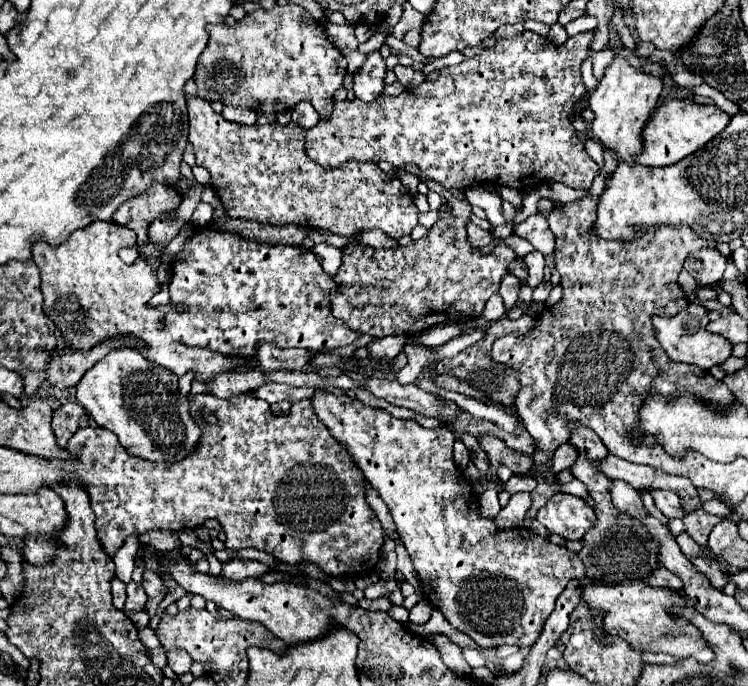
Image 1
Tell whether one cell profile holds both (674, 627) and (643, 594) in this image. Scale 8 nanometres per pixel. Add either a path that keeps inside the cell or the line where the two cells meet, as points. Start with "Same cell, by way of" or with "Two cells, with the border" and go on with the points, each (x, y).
Same cell, by way of (669, 624), (656, 602)

